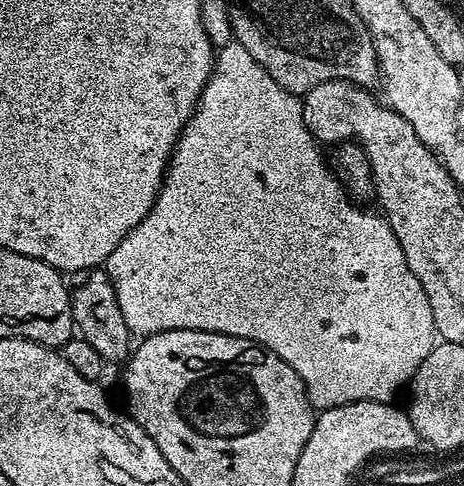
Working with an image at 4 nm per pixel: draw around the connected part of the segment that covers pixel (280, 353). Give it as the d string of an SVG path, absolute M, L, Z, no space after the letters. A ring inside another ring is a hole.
M235 41L221 48L212 71L194 114L190 116L178 137L178 144L174 146L170 166L166 168L166 178L162 180L162 188L158 191L158 199L152 205L150 214L140 221L140 225L136 225L136 229L132 229L132 233L128 233L128 237L124 237L124 241L120 241L120 245L116 245L116 249L112 249L104 264L106 274L114 283L120 311L124 313L128 329L138 337L176 329L215 331L260 343L276 353L280 361L287 363L293 374L300 376L310 395L310 402L318 409L339 407L356 401L394 403L402 386L404 391L420 369L424 357L432 353L436 342L428 293L424 293L424 285L416 281L416 273L408 269L408 261L404 257L404 249L400 249L400 241L396 241L396 233L392 233L385 215L373 215L351 198L331 164L322 160L323 148L304 125L302 99L285 91L260 65L260 61L256 61L256 57L244 49L244 45Z

